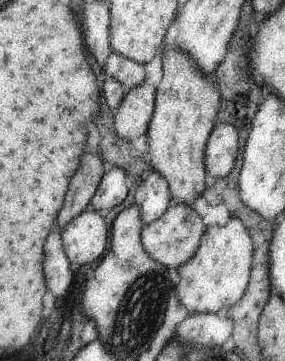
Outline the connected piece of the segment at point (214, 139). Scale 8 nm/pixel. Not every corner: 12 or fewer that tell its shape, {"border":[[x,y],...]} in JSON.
{"border":[[219,123],[206,149],[211,177],[231,173],[237,129]]}

